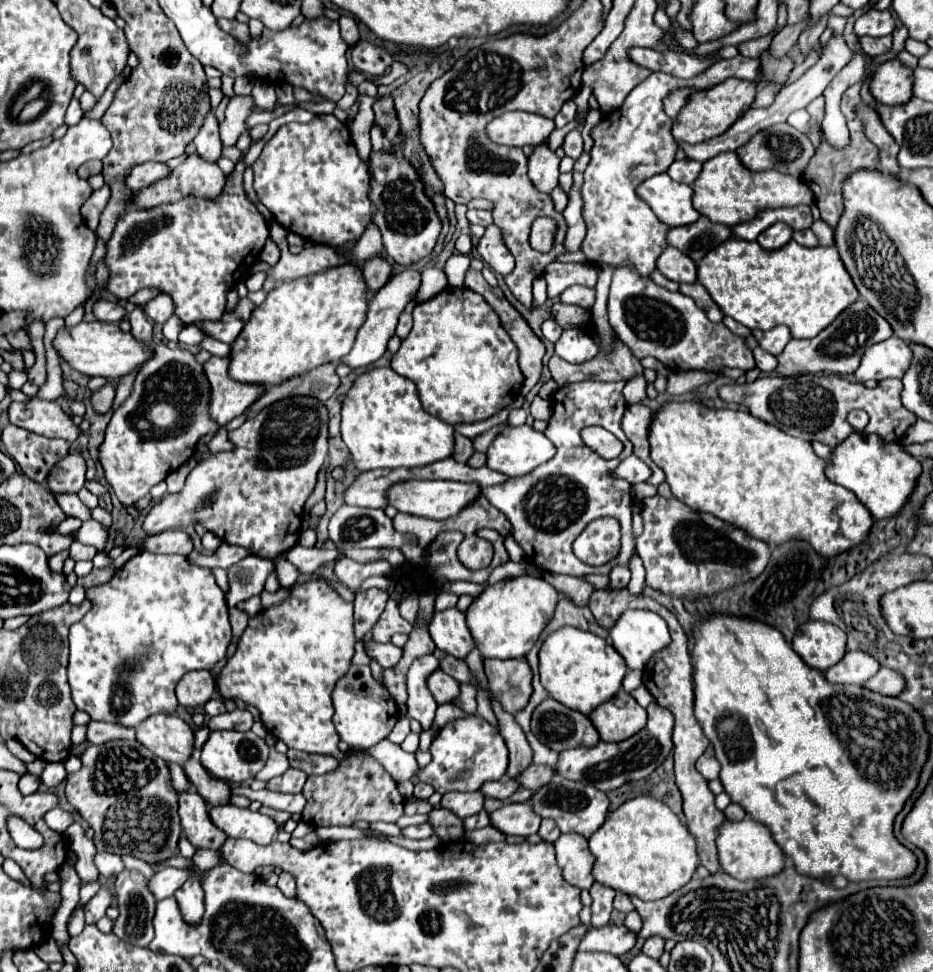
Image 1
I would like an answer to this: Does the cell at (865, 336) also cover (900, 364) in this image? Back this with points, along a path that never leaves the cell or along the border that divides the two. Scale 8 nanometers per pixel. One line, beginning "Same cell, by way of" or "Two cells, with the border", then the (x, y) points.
Two cells, with the border (853, 374), (858, 369), (864, 352), (870, 346), (883, 342), (894, 334)

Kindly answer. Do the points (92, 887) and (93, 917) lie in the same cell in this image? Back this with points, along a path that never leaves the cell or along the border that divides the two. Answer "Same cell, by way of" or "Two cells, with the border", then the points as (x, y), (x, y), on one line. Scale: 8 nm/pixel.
Two cells, with the border (83, 907), (100, 890), (101, 886)

